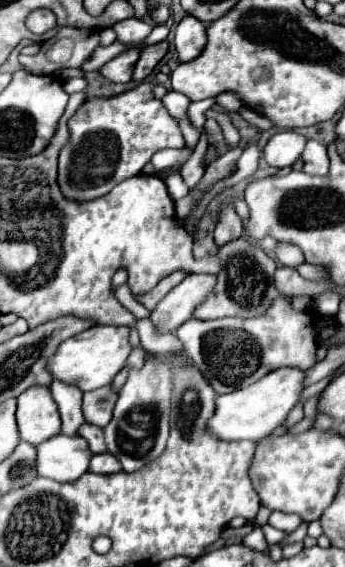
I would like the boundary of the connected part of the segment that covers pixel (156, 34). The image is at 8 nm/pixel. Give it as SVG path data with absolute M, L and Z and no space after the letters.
M159 24L159 26L155 26L155 28L151 30L151 34L143 40L143 44L139 44L139 48L151 46L151 44L157 44L157 42L163 42L163 40L167 38L167 34L169 34L169 28L167 28L165 24Z

